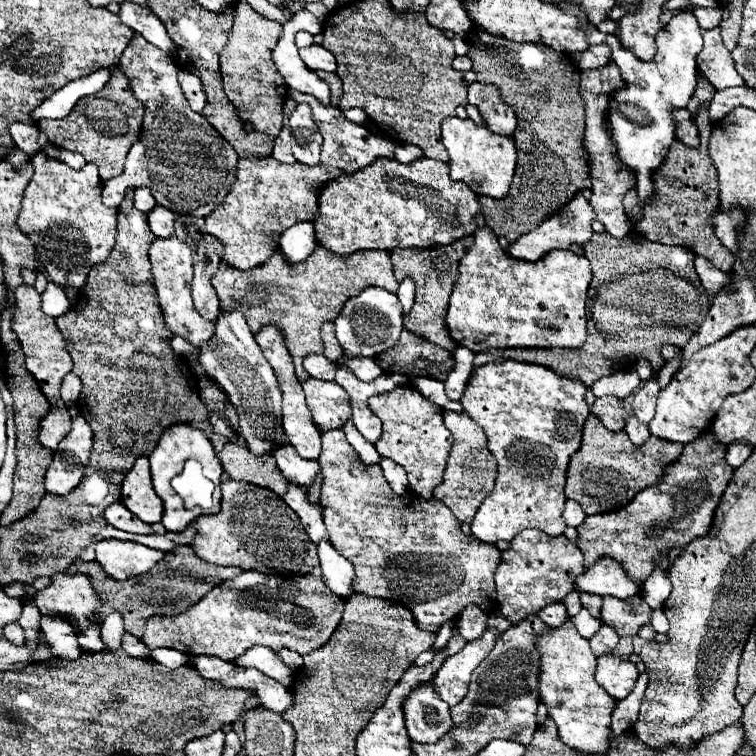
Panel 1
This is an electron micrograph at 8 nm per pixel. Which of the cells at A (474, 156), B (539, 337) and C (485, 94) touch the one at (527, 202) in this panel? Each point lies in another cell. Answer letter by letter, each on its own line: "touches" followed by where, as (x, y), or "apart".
A: touches (512, 179)
B: touches (492, 231)
C: touches (504, 102)

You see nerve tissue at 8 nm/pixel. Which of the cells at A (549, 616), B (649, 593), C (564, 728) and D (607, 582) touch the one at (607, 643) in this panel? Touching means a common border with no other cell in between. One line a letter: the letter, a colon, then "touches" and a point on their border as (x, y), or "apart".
A: apart
B: apart
C: touches (592, 649)
D: apart

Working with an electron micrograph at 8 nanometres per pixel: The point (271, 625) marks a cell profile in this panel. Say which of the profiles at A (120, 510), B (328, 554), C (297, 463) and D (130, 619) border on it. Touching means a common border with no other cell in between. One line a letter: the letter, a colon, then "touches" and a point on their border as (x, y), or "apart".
A: apart
B: touches (329, 586)
C: apart
D: touches (191, 606)

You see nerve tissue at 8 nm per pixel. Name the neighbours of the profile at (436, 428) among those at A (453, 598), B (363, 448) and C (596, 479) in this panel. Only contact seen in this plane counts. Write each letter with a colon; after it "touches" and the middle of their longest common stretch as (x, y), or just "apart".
A: touches (420, 495)
B: touches (376, 449)
C: apart

